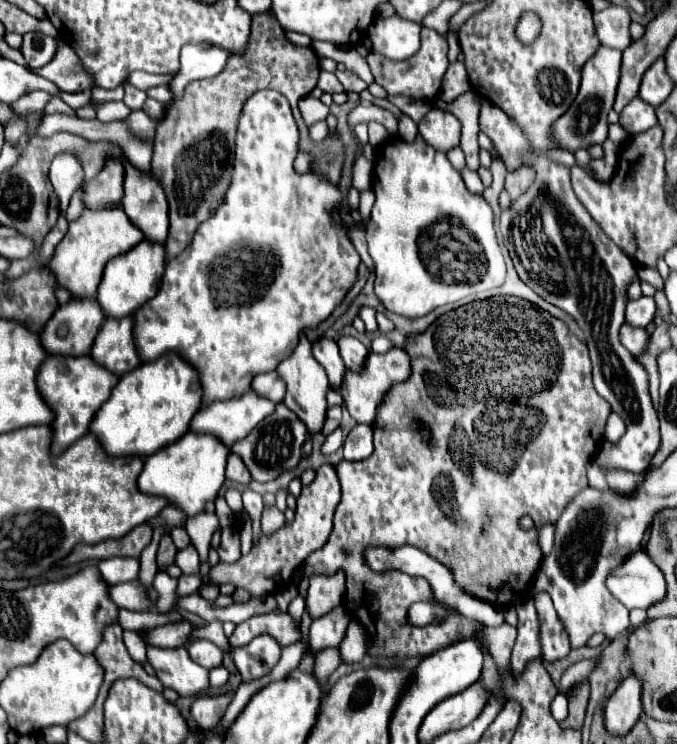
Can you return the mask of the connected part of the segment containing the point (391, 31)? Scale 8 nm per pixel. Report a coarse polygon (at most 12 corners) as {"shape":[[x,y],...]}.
{"shape":[[376,19],[372,51],[408,59],[420,49],[420,23]]}

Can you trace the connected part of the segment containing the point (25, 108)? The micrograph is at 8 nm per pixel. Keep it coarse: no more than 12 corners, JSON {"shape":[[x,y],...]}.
{"shape":[[32,91],[12,103],[16,113],[42,111],[50,93]]}

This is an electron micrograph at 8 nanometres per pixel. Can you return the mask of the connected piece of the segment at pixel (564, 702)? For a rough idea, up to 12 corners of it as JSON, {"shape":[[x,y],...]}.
{"shape":[[556,695],[552,715],[556,721],[566,719],[568,699]]}

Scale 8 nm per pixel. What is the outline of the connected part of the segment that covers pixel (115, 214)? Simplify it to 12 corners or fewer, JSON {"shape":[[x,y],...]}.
{"shape":[[120,207],[82,211],[48,267],[94,297],[106,263],[144,233]]}

